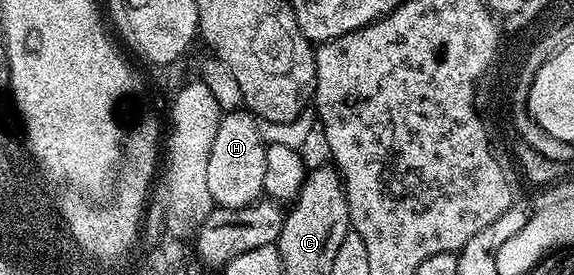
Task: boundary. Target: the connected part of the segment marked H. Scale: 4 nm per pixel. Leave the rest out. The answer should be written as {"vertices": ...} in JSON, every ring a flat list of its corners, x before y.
{"vertices":[[241,107,225,112,216,129,208,157,207,184,215,206,237,209,252,205,264,193,267,146,257,118]]}

